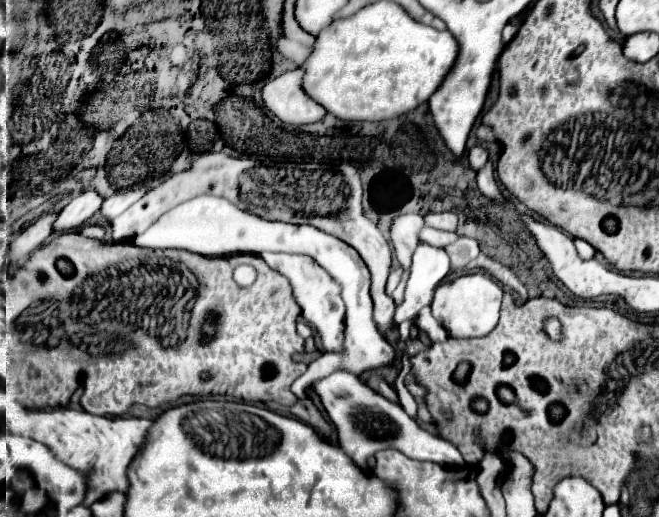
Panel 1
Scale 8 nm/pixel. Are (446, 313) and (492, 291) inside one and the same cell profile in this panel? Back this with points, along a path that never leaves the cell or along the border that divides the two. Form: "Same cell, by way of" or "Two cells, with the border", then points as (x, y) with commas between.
Same cell, by way of (468, 301)

